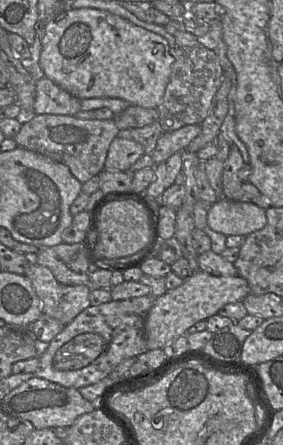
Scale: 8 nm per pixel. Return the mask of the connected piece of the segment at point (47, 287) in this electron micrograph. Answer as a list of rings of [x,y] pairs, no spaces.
[[[32,260],[25,276],[41,302],[42,314],[63,325],[69,324],[90,306],[90,289],[87,285],[63,285],[54,278],[50,269]]]

